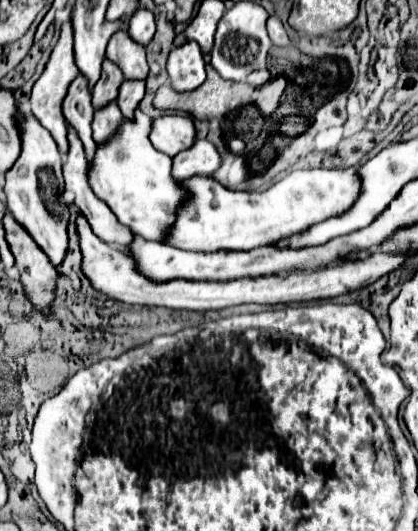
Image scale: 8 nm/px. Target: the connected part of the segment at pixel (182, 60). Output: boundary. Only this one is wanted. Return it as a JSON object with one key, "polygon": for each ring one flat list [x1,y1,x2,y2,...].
{"polygon":[[186,42,184,46,174,48,168,56,168,74,178,92,196,90,206,80,204,58,198,44]]}

